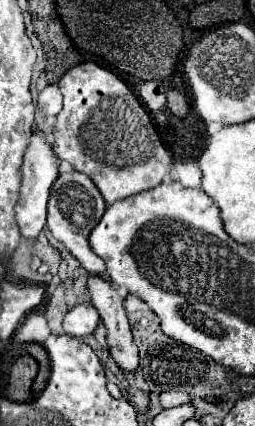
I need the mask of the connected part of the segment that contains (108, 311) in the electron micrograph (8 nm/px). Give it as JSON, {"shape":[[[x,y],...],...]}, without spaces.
{"shape":[[[105,277],[87,279],[87,291],[93,307],[99,311],[101,321],[107,327],[107,343],[111,357],[117,361],[119,367],[127,371],[135,371],[137,367],[137,345],[131,337],[131,327],[127,319],[127,311],[123,307],[123,299],[113,283]]]}

